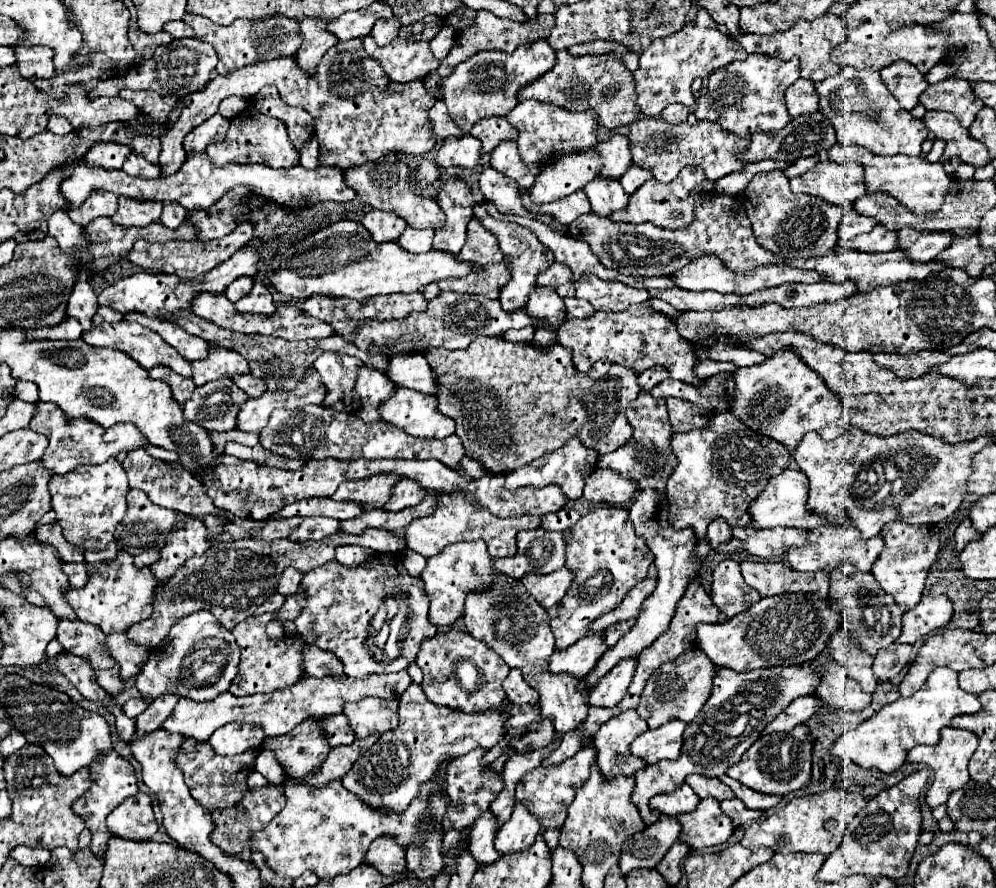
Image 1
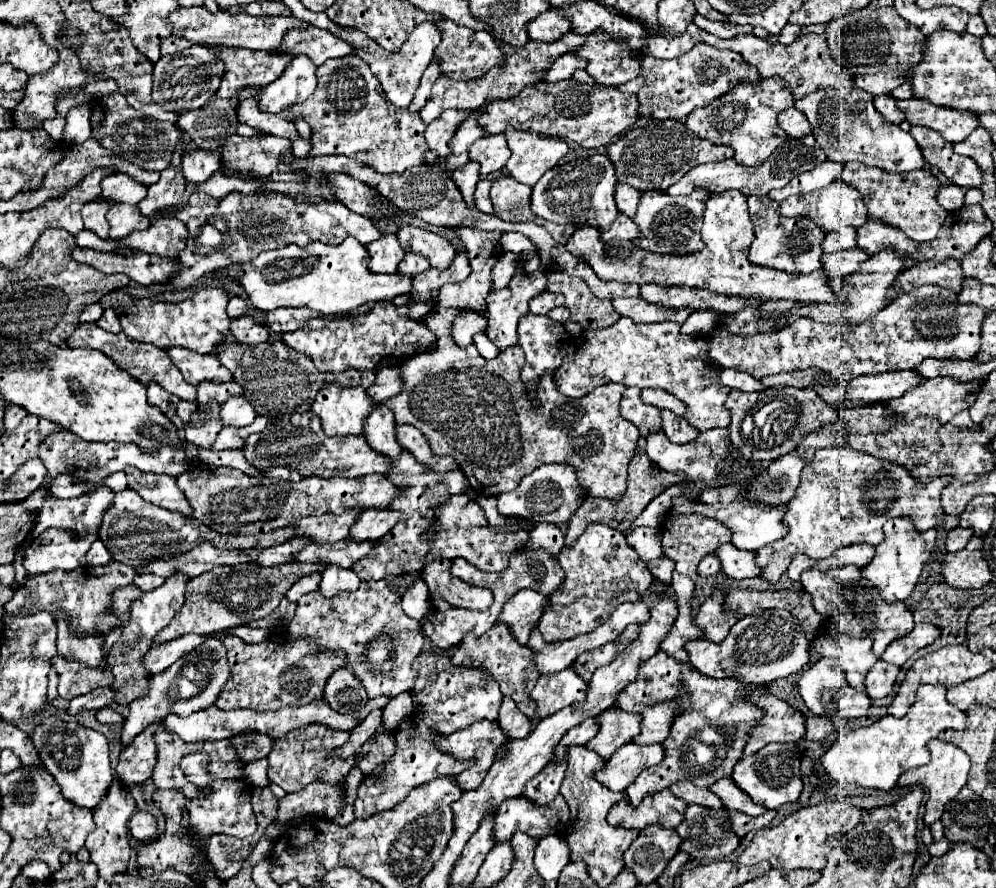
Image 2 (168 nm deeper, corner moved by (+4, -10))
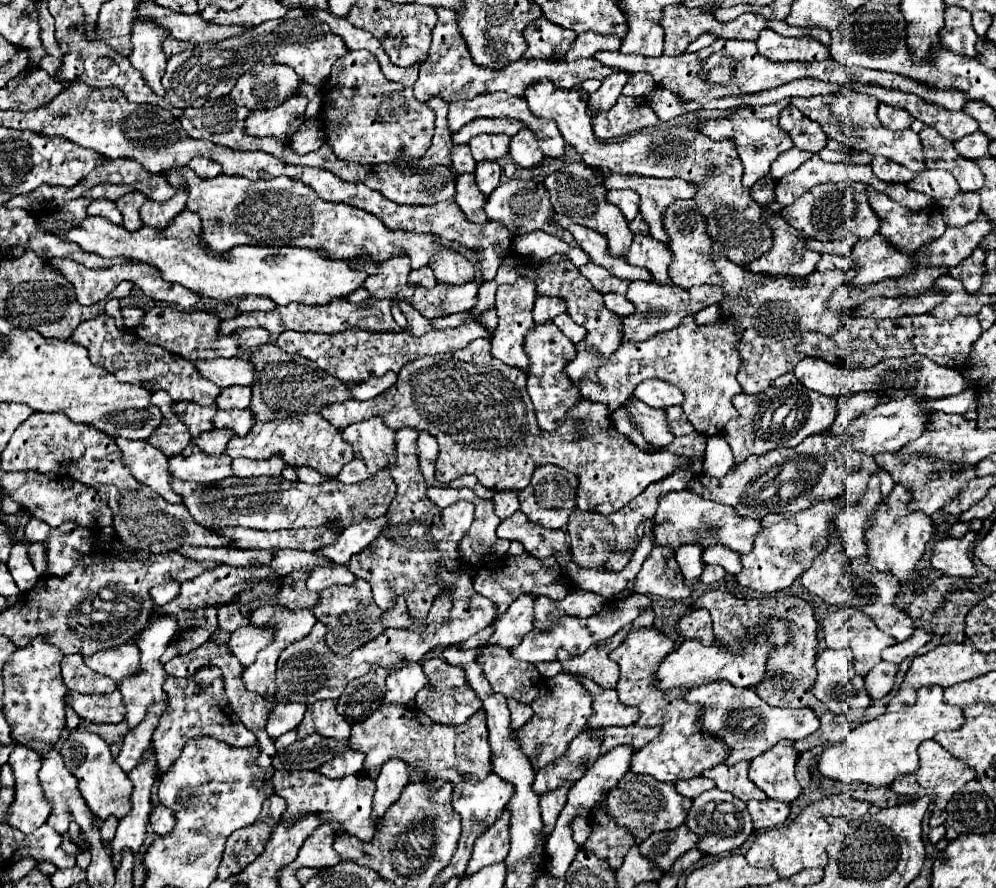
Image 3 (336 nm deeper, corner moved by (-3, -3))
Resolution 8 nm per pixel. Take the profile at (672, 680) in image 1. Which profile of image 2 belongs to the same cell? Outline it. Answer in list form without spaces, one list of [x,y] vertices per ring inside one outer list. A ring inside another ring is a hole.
[[[681,696],[681,700],[675,700],[673,704],[651,704],[643,712],[641,732],[633,738],[633,744],[659,744],[669,734],[671,722],[675,714],[689,704],[689,696]]]

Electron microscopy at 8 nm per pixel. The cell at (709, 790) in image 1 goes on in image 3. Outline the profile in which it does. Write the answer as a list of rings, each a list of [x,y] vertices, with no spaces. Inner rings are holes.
[[[692,777],[692,779],[686,779],[686,781],[676,781],[676,791],[682,793],[684,797],[698,797],[700,793],[704,791],[710,791],[714,789],[714,781],[706,779],[706,777]]]

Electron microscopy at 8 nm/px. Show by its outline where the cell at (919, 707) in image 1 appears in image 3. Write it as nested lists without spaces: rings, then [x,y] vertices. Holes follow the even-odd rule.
[[[938,685],[924,687],[918,691],[918,701],[900,713],[884,713],[860,727],[852,729],[844,743],[826,747],[818,771],[824,777],[840,779],[846,783],[868,783],[868,785],[890,785],[900,773],[914,773],[920,767],[918,745],[932,739],[938,731],[954,731],[964,725],[964,713],[960,707],[944,701],[944,689]]]

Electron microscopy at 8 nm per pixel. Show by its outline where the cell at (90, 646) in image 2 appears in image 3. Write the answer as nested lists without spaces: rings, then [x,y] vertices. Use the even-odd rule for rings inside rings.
[[[126,643],[120,645],[118,649],[106,649],[104,653],[94,653],[84,657],[84,663],[90,669],[114,679],[116,683],[120,683],[122,677],[138,673],[138,661],[140,661],[140,651],[136,649],[134,643]]]

